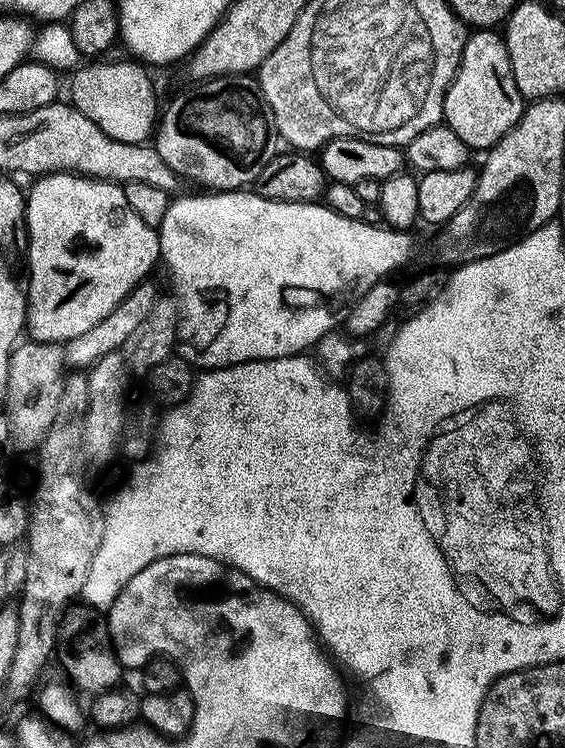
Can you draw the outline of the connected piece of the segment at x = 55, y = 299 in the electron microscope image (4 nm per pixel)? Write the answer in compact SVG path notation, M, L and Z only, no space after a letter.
M49 172L39 178L31 181L32 189L29 187L26 192L26 226L28 227L28 246L26 249L26 255L28 255L28 284L26 283L26 299L30 305L30 316L34 321L34 328L37 328L44 336L49 336L47 339L52 342L76 342L81 338L88 338L92 331L96 327L103 325L112 315L115 314L116 308L119 304L122 304L129 294L134 291L135 288L139 287L144 280L149 279L153 275L152 267L157 263L161 263L162 257L160 255L160 234L159 231L150 226L146 226L146 222L142 222L142 218L138 218L138 214L134 214L134 210L130 210L130 202L126 202L126 194L124 193L123 187L119 183L111 180L93 180L90 176L77 176L74 172Z

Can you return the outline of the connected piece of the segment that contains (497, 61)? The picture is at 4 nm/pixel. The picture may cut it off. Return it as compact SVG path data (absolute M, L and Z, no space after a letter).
M480 32L471 37L470 43L462 50L462 58L450 86L446 90L444 99L443 123L448 125L462 142L466 142L469 149L483 150L498 142L518 122L522 105L518 98L518 90L514 86L512 63L508 53L509 41L504 40L496 32Z

